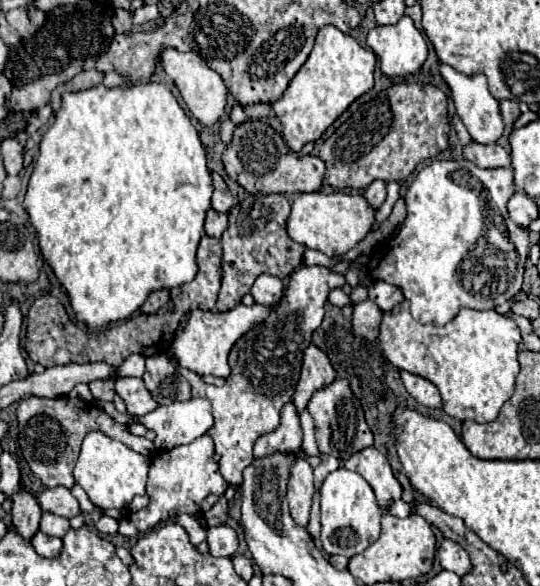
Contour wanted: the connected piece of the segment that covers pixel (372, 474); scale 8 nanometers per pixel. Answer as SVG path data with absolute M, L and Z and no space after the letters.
M370 446L370 448L350 456L350 460L344 462L344 468L358 472L372 486L378 506L382 510L388 510L396 500L402 498L400 482L394 478L386 456L380 454L376 448Z

